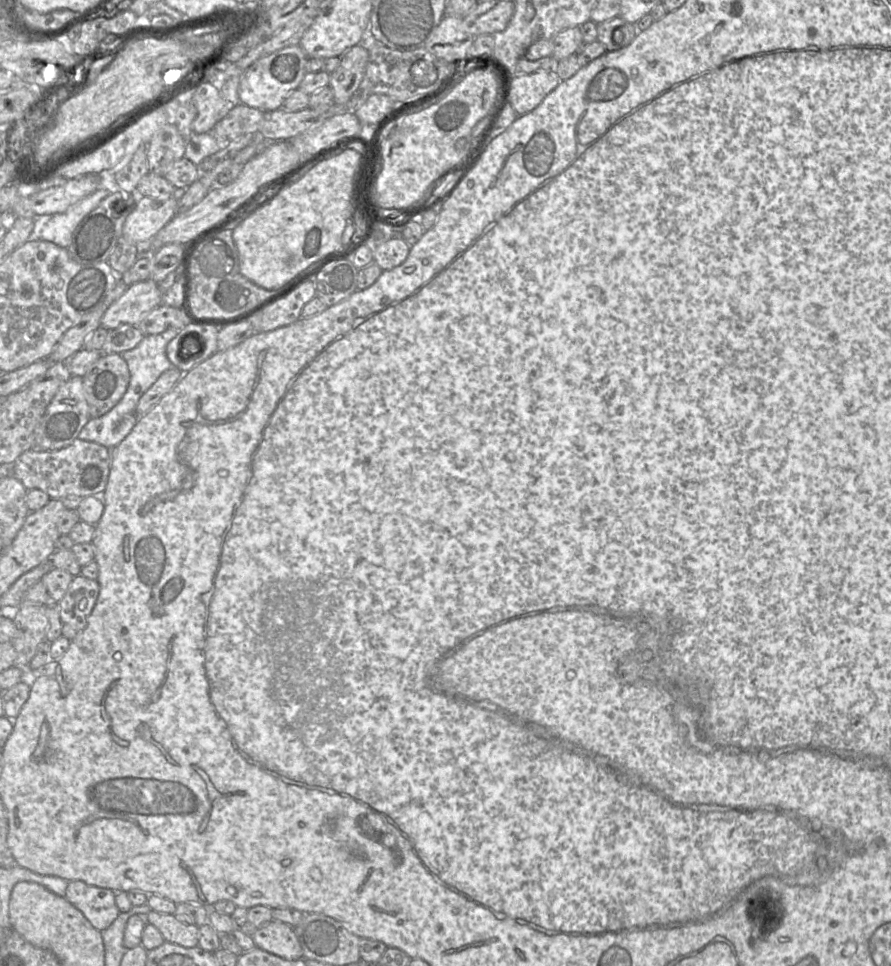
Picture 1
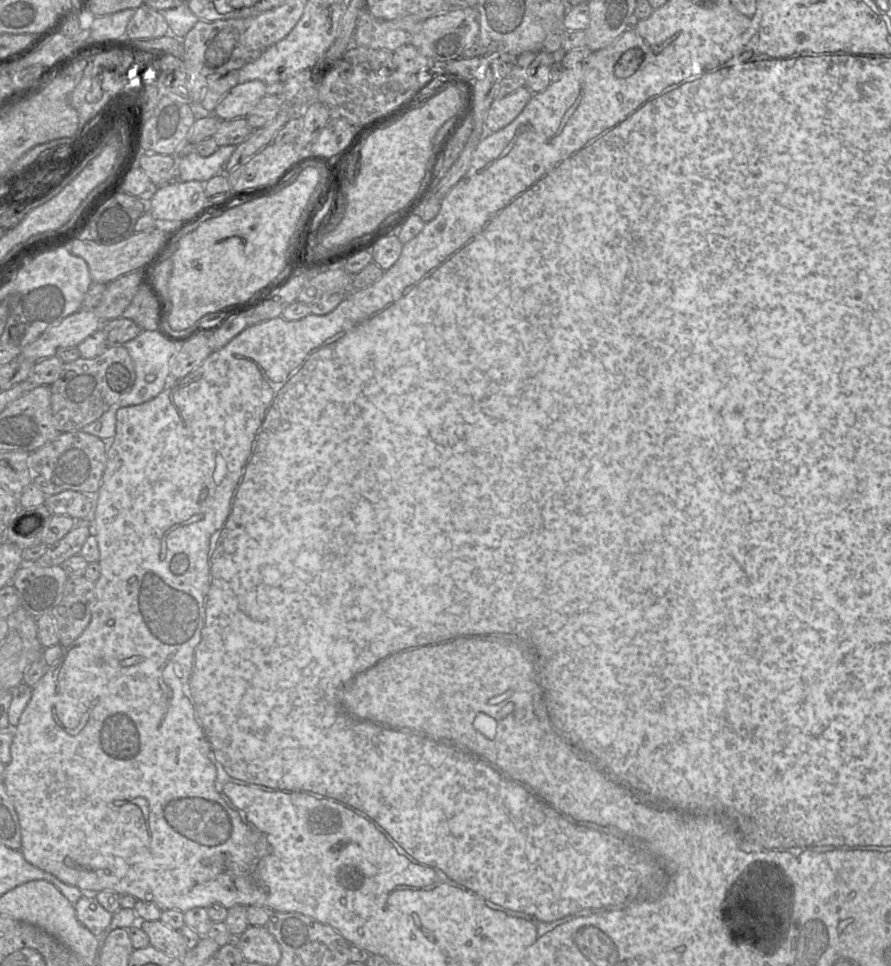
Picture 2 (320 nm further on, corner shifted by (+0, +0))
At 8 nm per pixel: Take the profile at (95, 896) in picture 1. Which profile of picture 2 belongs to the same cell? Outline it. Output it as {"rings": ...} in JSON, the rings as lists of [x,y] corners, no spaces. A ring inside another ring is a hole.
{"rings":[[[84,893],[74,907],[79,922],[97,937],[112,921],[113,914],[98,902],[95,894]]]}

